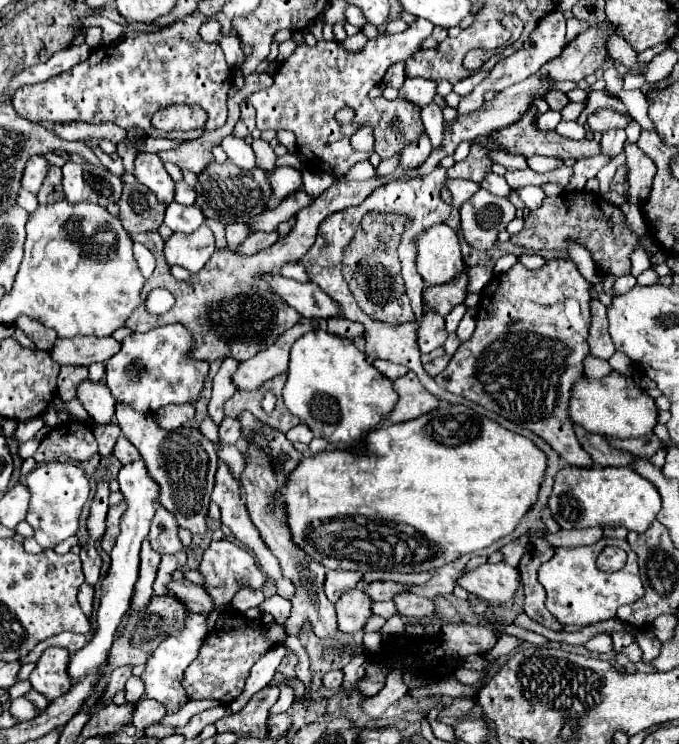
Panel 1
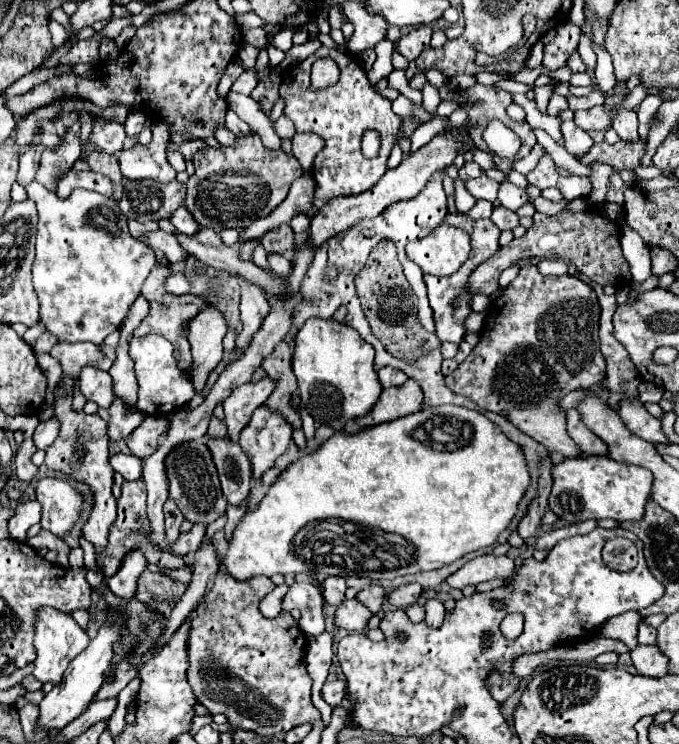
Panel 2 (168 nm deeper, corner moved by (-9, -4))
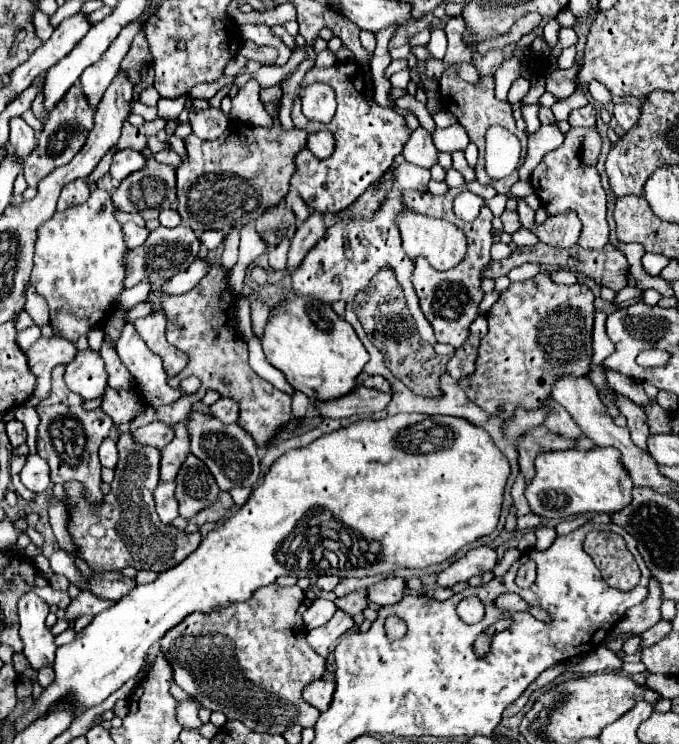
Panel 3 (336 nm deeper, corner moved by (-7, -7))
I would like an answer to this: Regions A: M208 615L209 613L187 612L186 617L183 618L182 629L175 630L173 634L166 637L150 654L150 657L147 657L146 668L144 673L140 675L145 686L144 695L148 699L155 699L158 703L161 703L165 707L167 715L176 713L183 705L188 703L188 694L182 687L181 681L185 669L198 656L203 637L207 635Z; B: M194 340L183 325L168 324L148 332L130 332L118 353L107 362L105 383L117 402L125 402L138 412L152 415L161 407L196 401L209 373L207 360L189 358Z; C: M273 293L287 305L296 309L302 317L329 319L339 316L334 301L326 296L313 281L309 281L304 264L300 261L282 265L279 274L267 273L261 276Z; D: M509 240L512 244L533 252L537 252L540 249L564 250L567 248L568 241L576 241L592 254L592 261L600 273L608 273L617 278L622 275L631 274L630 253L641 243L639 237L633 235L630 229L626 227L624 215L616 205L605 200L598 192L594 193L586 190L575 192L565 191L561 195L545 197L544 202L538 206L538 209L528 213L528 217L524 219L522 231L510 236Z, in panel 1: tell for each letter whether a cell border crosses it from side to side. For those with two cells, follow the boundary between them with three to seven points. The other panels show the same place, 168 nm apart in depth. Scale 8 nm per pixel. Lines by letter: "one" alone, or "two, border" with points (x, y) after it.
A: one
B: one
C: two, border (279, 274), (296, 280), (308, 281)
D: one

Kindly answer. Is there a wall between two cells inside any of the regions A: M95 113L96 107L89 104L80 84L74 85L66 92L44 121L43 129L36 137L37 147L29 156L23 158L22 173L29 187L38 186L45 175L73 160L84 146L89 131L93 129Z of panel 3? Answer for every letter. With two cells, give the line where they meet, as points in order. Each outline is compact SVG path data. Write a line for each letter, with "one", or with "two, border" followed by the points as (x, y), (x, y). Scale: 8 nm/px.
A: one

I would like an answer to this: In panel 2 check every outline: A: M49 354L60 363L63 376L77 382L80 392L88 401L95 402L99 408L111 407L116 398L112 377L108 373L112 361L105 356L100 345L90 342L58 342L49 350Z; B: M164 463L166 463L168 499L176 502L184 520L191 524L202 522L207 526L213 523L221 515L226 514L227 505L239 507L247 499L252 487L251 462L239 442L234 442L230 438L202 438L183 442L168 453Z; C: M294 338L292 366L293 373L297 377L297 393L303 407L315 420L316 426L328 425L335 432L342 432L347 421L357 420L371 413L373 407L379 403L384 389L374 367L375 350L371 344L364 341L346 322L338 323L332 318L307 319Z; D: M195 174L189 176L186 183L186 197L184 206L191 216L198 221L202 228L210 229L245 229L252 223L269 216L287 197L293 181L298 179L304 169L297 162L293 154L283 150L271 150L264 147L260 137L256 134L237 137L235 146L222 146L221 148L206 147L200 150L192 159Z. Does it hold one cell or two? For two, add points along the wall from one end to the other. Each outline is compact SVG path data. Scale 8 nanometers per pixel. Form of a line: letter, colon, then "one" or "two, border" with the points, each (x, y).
A: two, border (107, 372), (87, 365), (80, 371), (77, 382)
B: two, border (205, 438), (206, 447), (211, 453), (217, 471), (222, 495), (228, 504)
C: one
D: one

